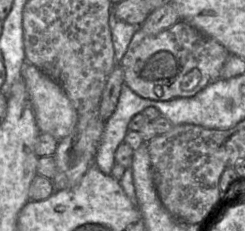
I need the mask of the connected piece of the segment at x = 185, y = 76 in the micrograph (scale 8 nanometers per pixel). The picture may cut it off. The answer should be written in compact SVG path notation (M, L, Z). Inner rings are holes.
M178 20L157 35L147 35L138 28L120 65L124 83L137 95L154 101L167 101L192 97L220 78L221 69L229 56L228 50L219 42Z

